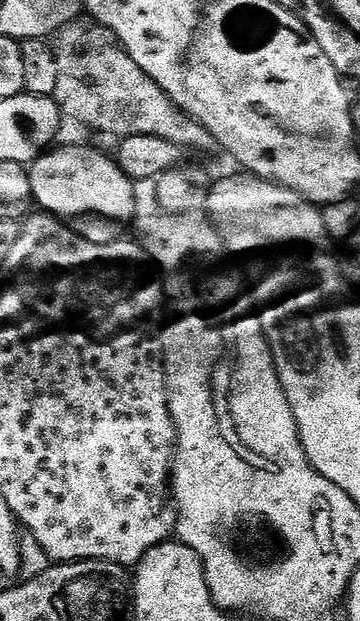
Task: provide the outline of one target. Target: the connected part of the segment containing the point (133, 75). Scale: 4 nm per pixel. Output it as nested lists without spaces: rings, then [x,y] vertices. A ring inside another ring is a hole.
[[[79,19],[58,30],[52,38],[52,44],[57,64],[56,91],[53,98],[58,102],[58,110],[67,122],[75,121],[86,129],[107,133],[108,136],[114,137],[113,139],[132,135],[160,135],[160,139],[169,141],[180,139],[187,150],[199,149],[202,153],[215,154],[219,152],[218,141],[212,131],[205,129],[199,121],[192,119],[181,107],[172,103],[169,95],[155,81],[148,79],[144,71],[140,71],[136,59],[128,55],[128,51],[122,48],[118,37],[108,27],[93,19]]]

